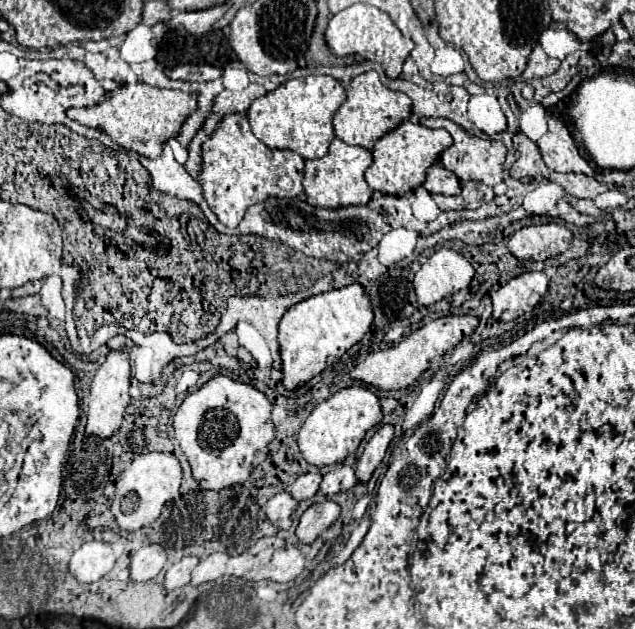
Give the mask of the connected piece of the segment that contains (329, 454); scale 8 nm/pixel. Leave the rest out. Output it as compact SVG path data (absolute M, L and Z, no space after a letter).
M354 384L348 388L338 390L328 400L320 402L310 416L304 420L300 432L298 432L298 446L306 462L314 466L326 466L334 462L342 462L346 456L354 454L360 446L362 438L370 428L374 428L378 422L382 422L382 408L380 400L374 392L370 392L366 386Z

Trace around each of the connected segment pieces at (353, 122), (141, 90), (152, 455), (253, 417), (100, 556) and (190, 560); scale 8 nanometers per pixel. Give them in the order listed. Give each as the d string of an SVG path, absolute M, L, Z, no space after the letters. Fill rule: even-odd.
M368 70L350 80L346 88L346 100L336 110L332 118L332 126L334 126L336 136L344 140L346 144L354 144L354 146L362 146L370 150L380 136L396 128L400 122L408 120L408 116L410 116L410 98L404 92L394 92L386 88L380 82L378 72Z
M122 84L112 92L106 92L104 100L86 108L70 108L66 114L84 126L98 128L106 132L116 144L126 150L138 152L148 158L158 158L162 154L162 144L178 136L182 122L196 110L196 98L180 90L160 90L148 84Z
M148 452L138 456L128 464L128 468L118 476L116 496L112 500L112 514L122 530L138 530L142 526L150 526L164 510L168 502L178 496L182 480L182 468L174 454L164 452Z
M214 376L198 392L186 396L174 414L176 440L192 466L192 476L202 490L222 490L244 482L266 460L268 442L274 438L270 400L254 386L228 376Z
M86 542L70 558L70 572L82 584L90 584L106 576L116 564L112 546L106 542Z
M186 556L182 558L180 562L176 562L172 568L168 568L166 572L166 580L164 580L164 586L168 590L174 590L174 588L180 588L184 584L190 582L192 578L192 570L198 566L198 558L196 556Z

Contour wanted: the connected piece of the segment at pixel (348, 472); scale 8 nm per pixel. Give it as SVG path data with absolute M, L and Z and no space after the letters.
M346 464L338 466L336 470L326 472L324 474L324 480L320 484L320 492L326 494L326 496L334 496L338 492L350 490L358 482L358 478L356 478L354 472L356 472L354 466L346 466Z

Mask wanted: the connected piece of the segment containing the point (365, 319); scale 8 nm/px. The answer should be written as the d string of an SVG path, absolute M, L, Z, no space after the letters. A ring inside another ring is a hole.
M350 284L338 290L310 296L288 308L280 320L278 330L284 388L294 390L296 386L318 376L326 368L328 356L342 356L364 338L372 326L372 318L374 314L370 300L360 284Z

